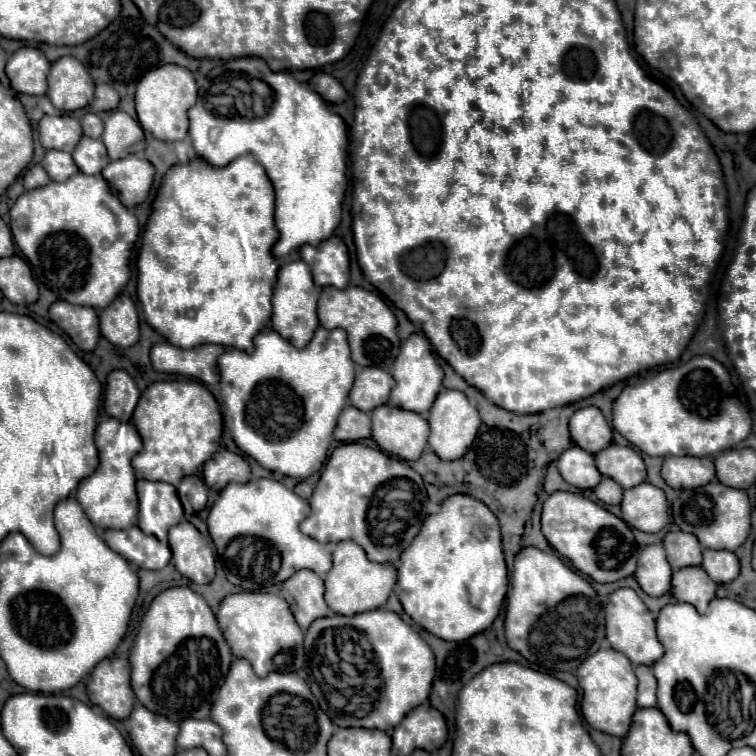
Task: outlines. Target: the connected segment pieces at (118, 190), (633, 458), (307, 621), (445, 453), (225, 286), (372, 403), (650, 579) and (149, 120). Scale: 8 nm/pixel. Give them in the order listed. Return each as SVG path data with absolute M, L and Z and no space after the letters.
M130 154L128 158L112 160L102 170L102 176L110 186L110 192L116 198L120 198L120 202L128 210L134 210L150 196L154 174L156 174L154 164L138 154Z
M610 444L600 454L596 454L596 468L602 476L620 482L622 488L632 488L646 480L644 460L630 446Z
M298 570L292 574L282 586L282 596L290 604L298 626L304 630L308 630L314 620L330 614L324 602L324 582L312 570Z
M442 390L436 396L436 402L432 410L428 412L428 424L430 424L430 438L428 446L442 458L442 460L458 460L466 454L468 446L476 438L476 430L480 426L480 416L476 406L472 406L464 392L460 390Z
M250 154L236 158L234 162L230 162L224 168L214 168L214 166L208 166L200 158L194 158L192 162L172 166L166 172L166 178L160 186L160 192L158 192L152 208L154 210L148 218L148 224L146 224L146 230L142 236L142 248L138 254L138 298L140 298L148 324L152 328L156 328L160 334L164 334L168 338L168 342L172 342L174 346L192 348L192 346L212 342L212 344L222 344L222 346L234 346L238 350L251 353L254 350L254 337L260 332L260 328L270 320L272 290L274 290L276 272L278 272L278 264L270 252L278 238L278 230L274 226L274 190L272 190L272 182L264 174L264 168Z
M368 368L360 370L354 380L354 388L350 390L350 404L358 410L370 412L376 406L382 406L390 398L390 390L394 386L394 378L390 372L382 368Z
M650 544L650 546L642 548L640 560L638 560L638 570L634 576L640 584L640 588L650 596L664 596L670 592L672 568L666 560L662 544Z
M166 64L150 70L136 86L136 112L138 122L146 132L154 134L158 140L184 140L188 134L188 108L196 104L196 82L188 68Z

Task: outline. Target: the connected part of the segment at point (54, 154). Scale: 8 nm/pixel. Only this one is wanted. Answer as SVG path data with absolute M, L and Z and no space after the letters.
M48 150L42 160L42 166L44 166L44 170L48 170L48 176L54 182L64 182L72 174L78 172L78 166L74 164L72 154L62 152L62 150Z

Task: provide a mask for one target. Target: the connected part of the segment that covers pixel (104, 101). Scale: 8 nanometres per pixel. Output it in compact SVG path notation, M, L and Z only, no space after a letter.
M98 84L98 86L96 86L96 96L94 96L90 108L92 108L94 112L114 110L114 108L118 106L118 102L120 102L120 98L118 98L116 90L112 90L112 86L108 86L108 84Z

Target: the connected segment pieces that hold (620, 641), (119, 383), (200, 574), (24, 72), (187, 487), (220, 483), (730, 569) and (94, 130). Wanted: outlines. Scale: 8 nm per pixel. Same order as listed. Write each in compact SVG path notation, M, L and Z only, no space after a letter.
M618 588L610 594L610 600L606 604L606 638L614 650L626 654L636 666L652 666L664 654L664 648L656 638L654 614L644 606L640 596L632 588Z
M112 370L106 378L104 410L120 422L128 422L140 398L140 390L126 370Z
M180 522L168 532L172 562L176 570L196 584L210 584L214 580L216 554L205 536L190 522Z
M20 48L12 54L6 64L6 76L10 78L10 86L20 94L46 94L46 76L50 70L50 62L44 52L38 48Z
M198 474L186 476L177 487L177 492L188 498L188 502L196 512L200 512L208 502L208 486L204 486L204 480Z
M220 448L208 460L208 486L212 490L222 490L228 482L246 484L248 480L250 480L250 466L240 454Z
M704 550L704 570L712 574L712 580L718 584L732 582L740 574L740 564L734 552L728 550Z
M88 112L88 114L82 116L80 124L82 124L84 136L90 136L90 138L100 138L102 136L102 120L100 120L100 116Z

